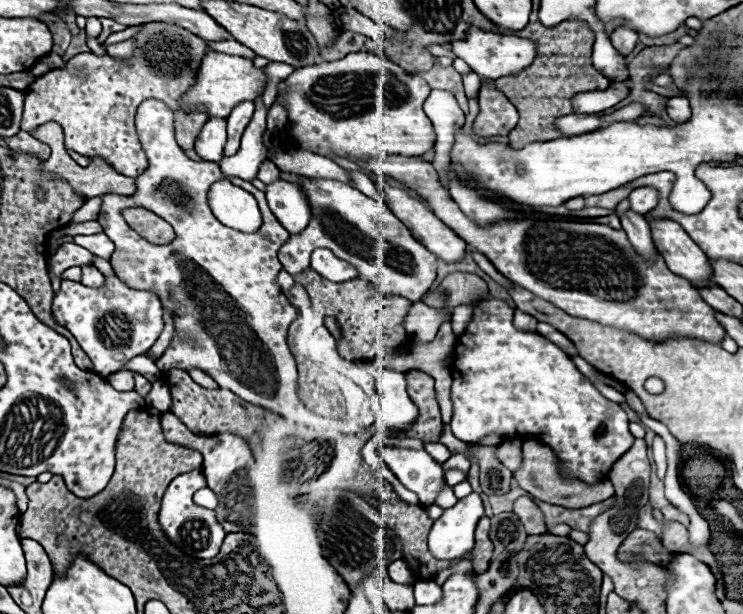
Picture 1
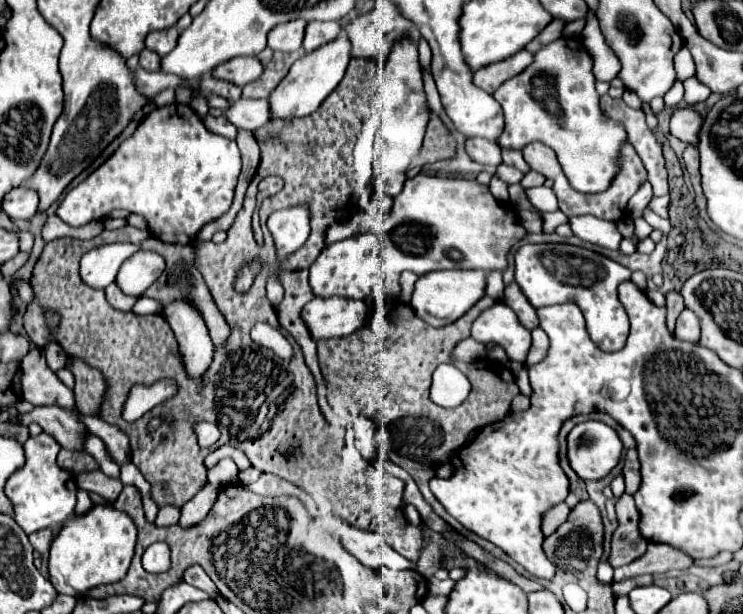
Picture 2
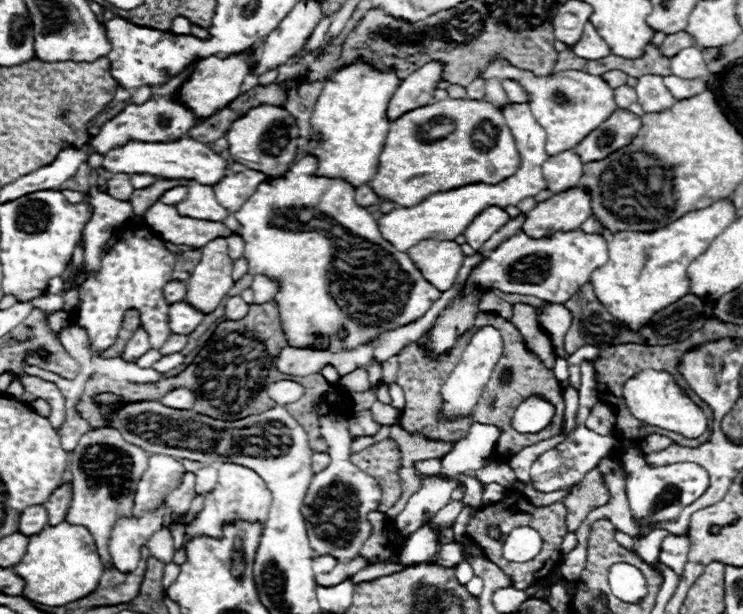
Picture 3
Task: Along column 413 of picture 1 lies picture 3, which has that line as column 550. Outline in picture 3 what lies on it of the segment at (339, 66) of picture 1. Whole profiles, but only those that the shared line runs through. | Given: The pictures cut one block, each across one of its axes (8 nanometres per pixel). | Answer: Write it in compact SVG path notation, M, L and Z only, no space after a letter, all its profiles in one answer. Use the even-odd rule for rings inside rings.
M492 60L480 78L500 78L500 80L516 80L528 94L528 106L536 122L548 132L546 136L546 154L554 156L556 152L572 150L588 132L596 130L618 106L614 102L612 88L600 78L580 70L564 70L554 72L550 76L536 76L530 70L516 68L504 60Z

